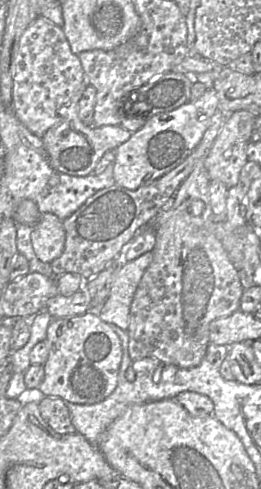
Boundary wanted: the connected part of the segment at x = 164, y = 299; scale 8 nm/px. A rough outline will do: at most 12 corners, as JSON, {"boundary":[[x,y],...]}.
{"boundary":[[205,158],[153,220],[129,356],[192,368],[244,288],[216,237]]}

